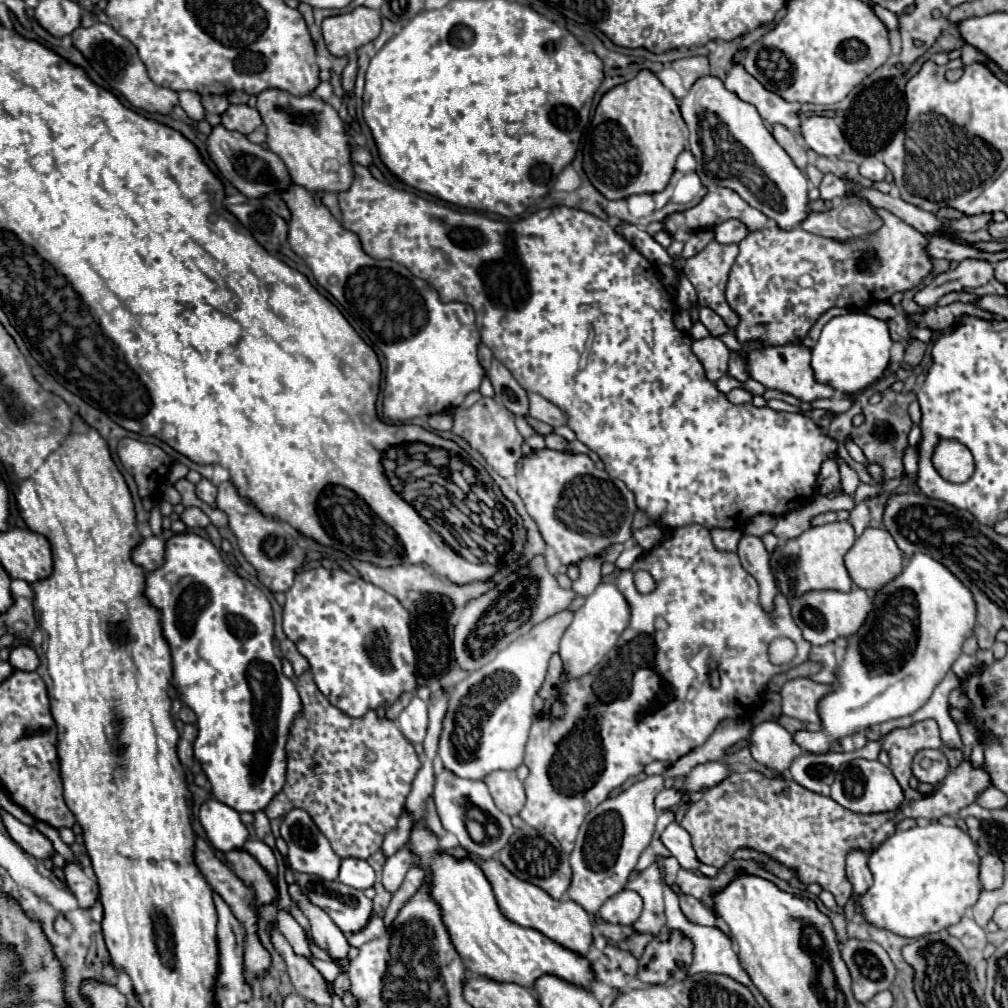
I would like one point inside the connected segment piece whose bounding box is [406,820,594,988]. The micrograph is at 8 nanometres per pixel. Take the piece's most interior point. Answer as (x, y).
(487, 942)

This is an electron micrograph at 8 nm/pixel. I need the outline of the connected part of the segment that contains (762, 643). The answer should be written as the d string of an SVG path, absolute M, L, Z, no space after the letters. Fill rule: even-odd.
M698 524L676 528L660 546L636 560L632 568L622 570L614 584L632 608L628 628L592 672L580 678L562 674L558 698L564 704L564 714L558 718L546 714L536 716L524 754L524 764L530 774L524 780L528 800L520 810L520 816L528 826L554 834L564 852L572 852L582 820L592 808L606 800L612 790L620 788L628 778L642 774L644 766L654 760L674 762L702 746L720 720L746 716L760 704L768 680L774 674L806 662L810 652L808 640L804 640L800 628L792 620L788 600L780 594L776 600L776 616L764 616L758 602L756 580L742 568L734 552L716 550L710 532ZM636 570L648 570L658 582L658 588L652 594L640 594L634 588ZM776 638L790 638L798 648L794 660L786 666L776 666L768 658L768 646ZM712 670L720 672L718 688L712 688L710 684ZM704 677L701 688L692 688L693 679Z

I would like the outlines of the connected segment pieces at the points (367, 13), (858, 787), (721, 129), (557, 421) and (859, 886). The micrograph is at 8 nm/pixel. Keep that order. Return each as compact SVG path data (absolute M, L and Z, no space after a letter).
M360 6L348 14L330 16L322 22L322 36L332 56L348 56L380 34L380 12Z
M860 758L850 760L840 766L840 770L836 772L836 778L830 786L830 796L840 806L844 806L852 812L862 812L862 814L890 812L890 810L896 810L904 800L902 788L896 782L896 778L888 766L884 766L878 760L860 760Z
M708 74L708 76L698 78L690 86L688 94L684 98L680 98L678 106L680 106L684 122L688 124L688 132L690 132L686 148L694 154L694 158L698 162L696 174L704 188L714 190L714 186L722 186L722 188L734 190L736 194L740 194L742 200L746 200L752 208L760 210L764 216L774 220L776 226L782 230L794 230L800 226L802 220L806 220L806 216L808 216L806 174L800 172L792 164L792 158L784 152L784 148L780 148L780 144L776 144L774 136L768 132L768 128L764 126L764 120L760 118L756 108L752 108L752 104L744 104L734 92L728 92L724 88L724 82L720 78Z
M528 392L528 402L530 402L528 414L532 418L536 418L540 422L546 422L552 428L558 428L558 426L564 424L564 412L560 412L560 408L556 408L552 402L544 400L540 394Z
M850 850L846 856L846 874L854 886L854 900L856 900L856 892L864 892L864 888L872 884L872 874L868 872L868 852Z

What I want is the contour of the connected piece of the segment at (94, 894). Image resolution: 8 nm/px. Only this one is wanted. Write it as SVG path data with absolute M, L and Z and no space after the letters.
M66 864L66 886L72 890L72 894L78 898L80 908L92 908L100 896L98 882L90 878L80 866Z

